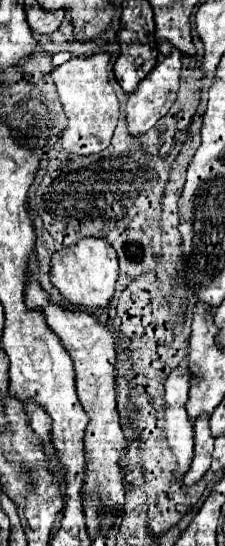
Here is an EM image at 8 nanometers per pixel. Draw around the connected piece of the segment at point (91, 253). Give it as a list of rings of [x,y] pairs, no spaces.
[[[84,237],[74,245],[62,247],[52,255],[50,281],[66,303],[74,307],[106,307],[114,295],[118,277],[118,259],[112,245],[104,239]]]

